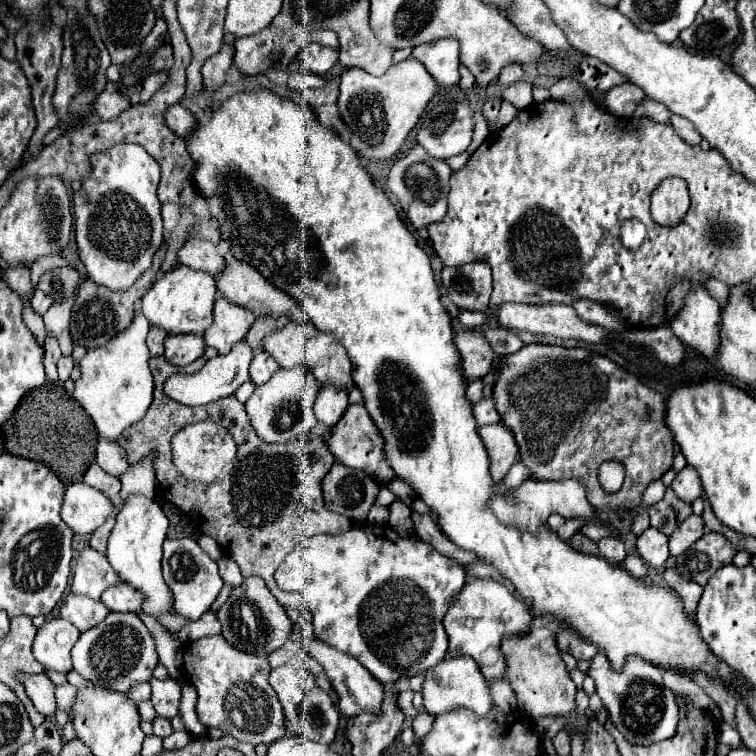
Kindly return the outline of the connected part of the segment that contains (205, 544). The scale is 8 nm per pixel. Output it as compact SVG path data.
M202 534L199 538L199 546L215 561L218 562L223 554L222 548L219 543L212 538Z

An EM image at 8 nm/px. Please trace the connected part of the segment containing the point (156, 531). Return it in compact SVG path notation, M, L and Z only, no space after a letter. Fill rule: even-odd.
M129 496L123 504L123 508L117 514L117 522L111 530L109 544L107 544L107 558L109 564L119 572L119 576L133 584L133 588L145 592L147 600L143 604L143 610L149 616L159 616L163 612L171 612L171 598L169 588L165 588L163 576L161 576L161 546L167 538L169 520L161 510L161 504L147 496Z

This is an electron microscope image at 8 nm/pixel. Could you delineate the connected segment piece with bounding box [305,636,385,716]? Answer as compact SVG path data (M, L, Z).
M315 636L305 640L305 650L323 666L325 674L333 682L333 688L335 688L335 692L339 696L339 710L341 710L343 716L359 716L361 712L377 712L377 708L381 708L385 686L377 678L373 678L371 672L365 666L361 668L361 662L357 658L329 646L321 638L317 640Z

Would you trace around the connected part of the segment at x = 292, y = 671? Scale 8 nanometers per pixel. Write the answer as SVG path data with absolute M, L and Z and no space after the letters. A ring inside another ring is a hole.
M283 664L271 670L269 684L273 686L273 690L279 696L279 702L283 704L287 734L303 734L309 740L317 740L323 744L333 742L337 726L339 726L339 710L333 704L331 696L315 684L313 676L307 670L293 664Z

